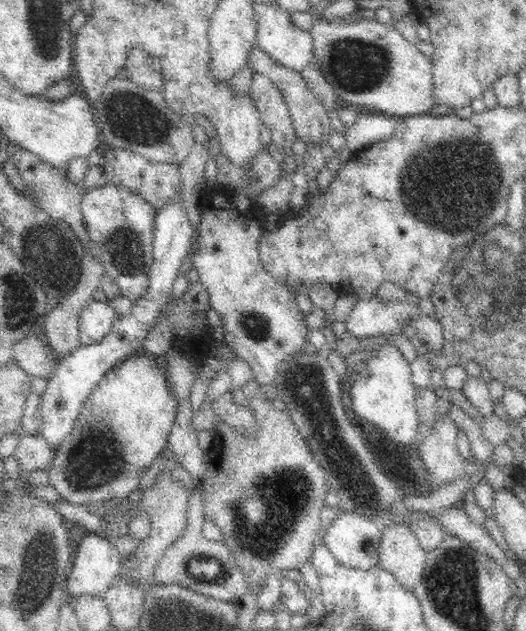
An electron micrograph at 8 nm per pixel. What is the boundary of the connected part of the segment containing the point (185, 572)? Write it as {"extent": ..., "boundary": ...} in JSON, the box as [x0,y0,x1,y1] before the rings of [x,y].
{"extent":[154,484,249,599],"boundary":[[[198,484],[193,486],[188,498],[186,527],[184,527],[182,537],[174,543],[172,548],[166,551],[165,557],[160,561],[155,574],[154,585],[178,583],[214,599],[240,599],[249,591],[247,574],[226,545],[208,541],[203,537],[204,520],[204,488]]]}

